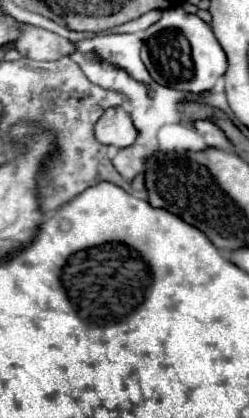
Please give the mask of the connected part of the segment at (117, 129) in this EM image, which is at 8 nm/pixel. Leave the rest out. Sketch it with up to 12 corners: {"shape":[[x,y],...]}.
{"shape":[[122,106],[106,110],[96,122],[98,142],[126,148],[136,128]]}

